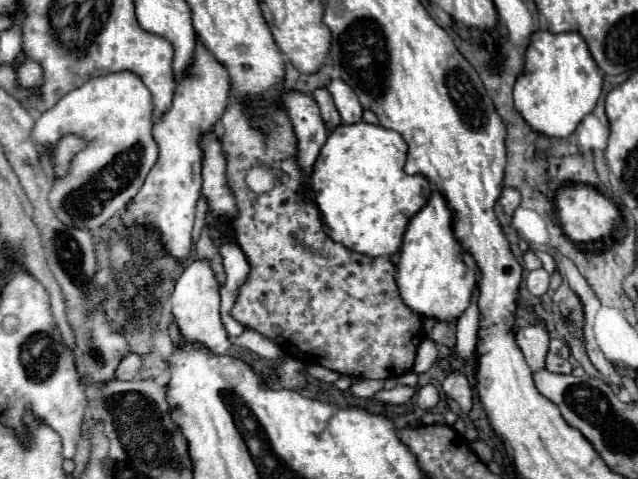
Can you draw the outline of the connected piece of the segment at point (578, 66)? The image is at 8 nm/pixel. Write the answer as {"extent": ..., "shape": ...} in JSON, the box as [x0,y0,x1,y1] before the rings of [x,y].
{"extent":[514,31,602,137],"shape":[[[536,31],[530,37],[524,75],[514,85],[514,105],[534,131],[546,137],[570,137],[578,127],[578,123],[588,113],[592,113],[600,93],[602,93],[602,71],[598,71],[598,65],[594,63],[582,35],[578,33],[554,35],[550,31]]]}

